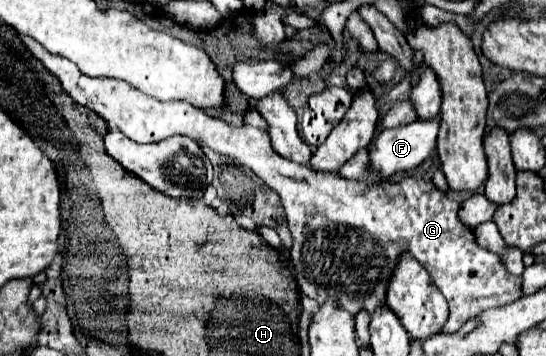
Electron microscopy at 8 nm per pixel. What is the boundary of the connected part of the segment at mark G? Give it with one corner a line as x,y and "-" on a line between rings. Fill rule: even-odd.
16,36
22,40
26,50
60,80
62,88
74,102
100,114
130,140
138,144
160,142
176,134
202,140
212,150
248,166
266,182
266,186
278,192
294,238
290,260
296,282
300,292
316,300
318,306
332,296
338,300
338,306
346,308
352,316
360,310
366,310
372,316
376,296
386,296
386,286
394,274
400,254
404,252
410,252
428,270
430,278
448,300
450,316
442,330
446,334
456,332
466,324
466,320
472,320
490,308
506,306
522,298
522,276
506,272
502,258
476,242
474,232
464,226
456,214
460,204
440,192
432,182
402,178
400,182
366,186
358,180
346,180
332,172
296,164
272,150
266,130
254,126
230,126
186,102
154,100
134,90
124,80
84,76
76,64
58,54
50,54
30,36

